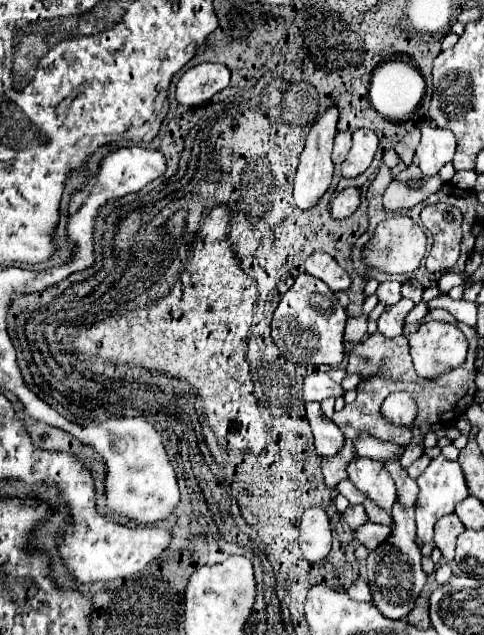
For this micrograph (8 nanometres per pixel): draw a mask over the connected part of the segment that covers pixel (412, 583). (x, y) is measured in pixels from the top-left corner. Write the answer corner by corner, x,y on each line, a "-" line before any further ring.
392,459
392,461
386,461
384,463
388,473
392,475
396,487
398,487
398,505
392,507
392,517
394,517
394,523
392,523
392,535
386,543
382,543
378,549
370,551
368,555
368,561
366,561
366,575
368,575
368,583
370,583
370,589
372,589
372,595
374,595
374,605
382,611
384,617
388,619
402,619
406,617
414,605
416,605
416,599
426,583
426,573
422,571
422,565
420,565
420,549
418,545
414,543
414,537
416,537
416,525
414,525
414,511
412,511
412,503
416,501
416,495
418,495
418,485
414,479
408,477
406,469
400,467
398,459

